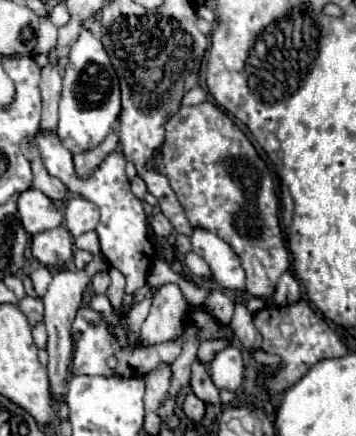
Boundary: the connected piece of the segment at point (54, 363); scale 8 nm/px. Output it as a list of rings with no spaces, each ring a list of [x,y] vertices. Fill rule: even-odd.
[[[102,252],[94,254],[92,262],[88,262],[82,270],[60,270],[54,280],[50,282],[46,294],[42,296],[44,302],[44,324],[48,330],[48,378],[50,378],[50,386],[52,386],[52,394],[58,396],[58,400],[64,398],[64,388],[66,388],[66,378],[70,372],[70,364],[72,364],[72,354],[74,354],[74,340],[70,338],[70,324],[74,320],[76,310],[82,306],[82,296],[92,280],[94,274],[98,272],[106,272],[108,270],[108,262],[102,256]]]

